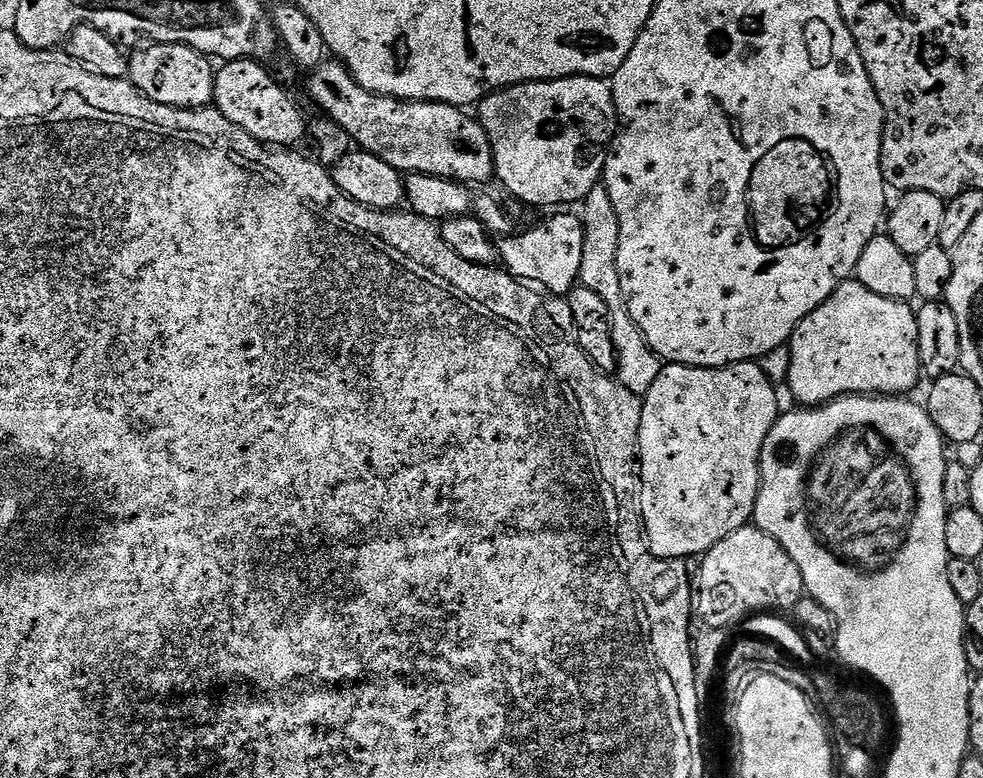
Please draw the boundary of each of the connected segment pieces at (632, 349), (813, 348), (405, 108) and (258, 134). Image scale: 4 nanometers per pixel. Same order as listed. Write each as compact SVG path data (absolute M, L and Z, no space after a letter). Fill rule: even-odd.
M603 183L595 184L590 194L582 201L582 219L585 230L583 243L582 264L579 283L583 287L594 290L606 302L612 319L612 333L614 334L614 350L616 351L615 379L619 380L630 394L644 397L654 386L662 367L662 361L652 347L646 342L642 330L634 326L634 318L626 310L626 302L622 294L622 282L618 282L618 238L620 237L620 223L618 214L614 214L614 202L610 202L610 194Z
M855 278L845 280L844 283L838 286L838 290L834 290L834 294L830 294L830 298L826 298L826 302L822 302L822 306L818 306L818 310L814 310L806 318L802 318L802 322L794 330L788 348L790 352L790 366L786 388L792 391L793 398L797 400L795 403L800 406L826 404L830 400L837 400L840 396L859 396L861 394L903 396L911 393L911 388L919 380L922 380L920 351L918 350L918 322L916 321L913 305L902 300L895 300L894 298L882 298L882 294L874 294L874 290L866 290L866 286L862 286L859 280Z
M335 58L325 59L323 63L311 69L308 80L308 96L317 104L319 111L325 116L329 116L334 122L338 122L338 126L342 126L342 130L346 130L346 134L350 134L353 145L357 149L374 154L378 158L382 158L382 162L390 162L390 166L394 166L401 174L411 174L421 172L427 176L441 176L443 180L454 180L463 182L465 185L473 186L472 184L484 184L489 179L490 181L496 175L496 159L492 156L492 147L488 141L488 135L479 119L475 115L467 116L463 107L454 104L437 104L435 100L399 100L393 96L379 96L370 90L366 90L362 86L358 86L358 82L348 73L348 68L345 64L340 63Z
M230 60L219 65L212 95L214 107L234 126L246 130L265 146L288 150L306 136L306 116L288 97L288 92L264 69L259 60Z

